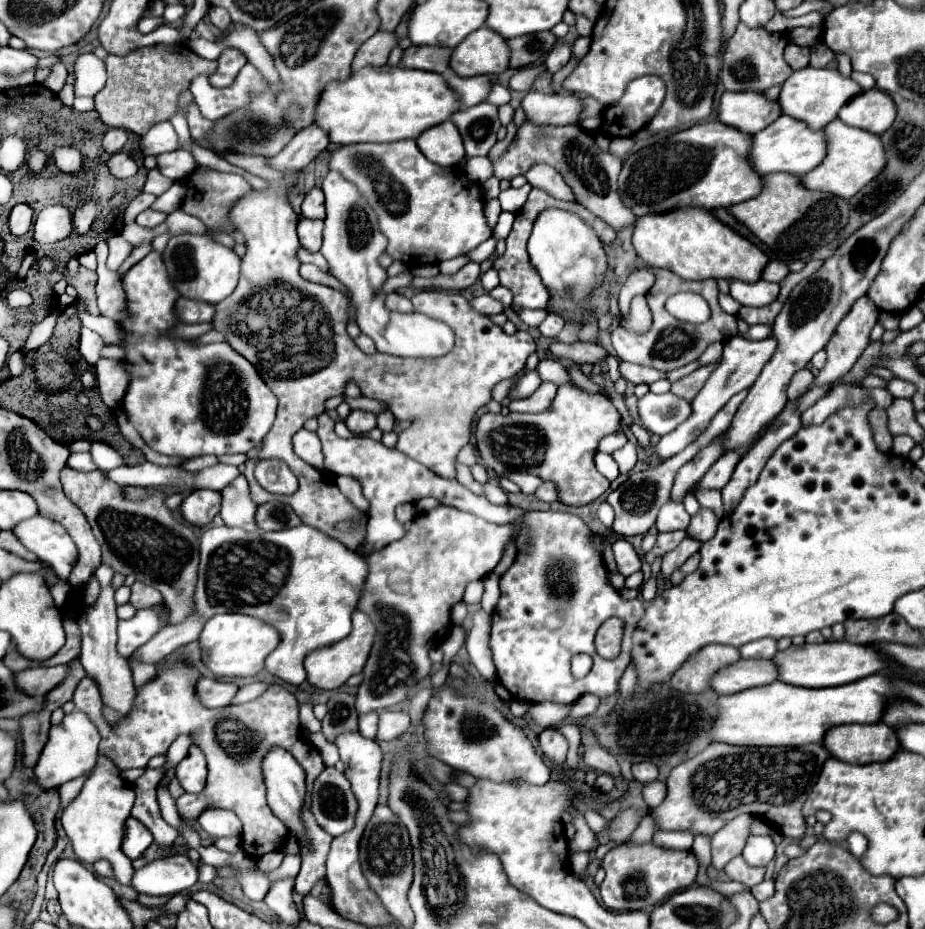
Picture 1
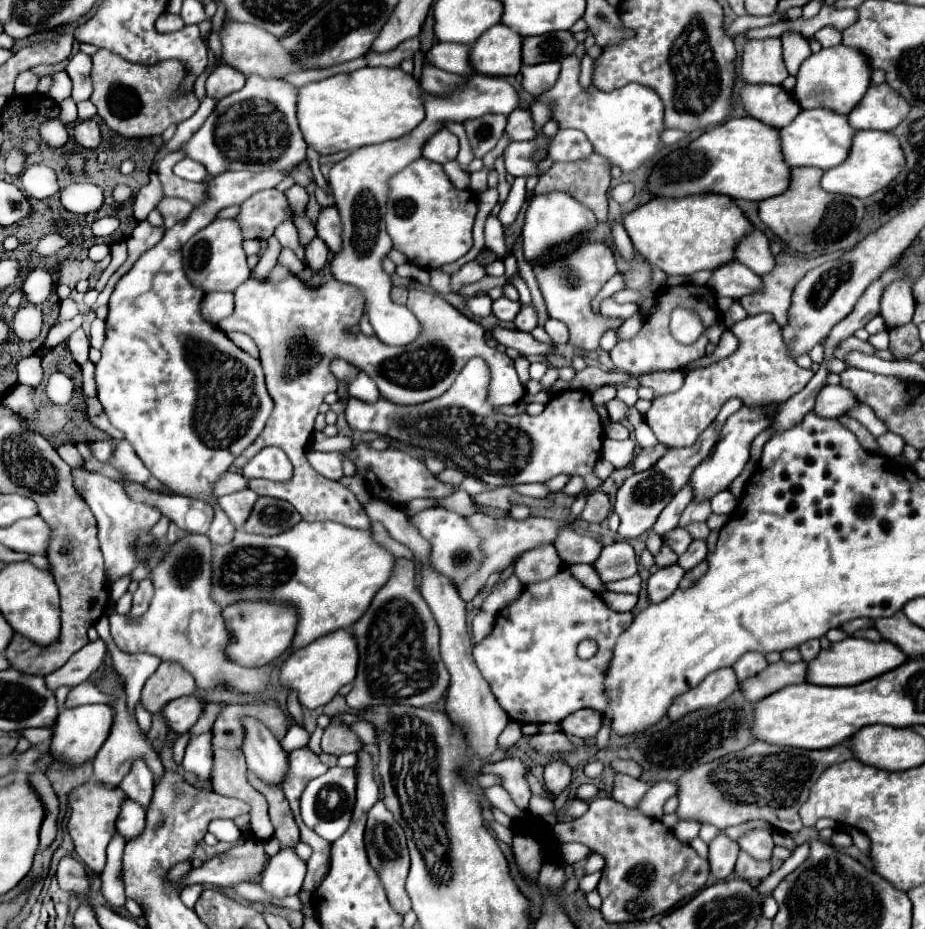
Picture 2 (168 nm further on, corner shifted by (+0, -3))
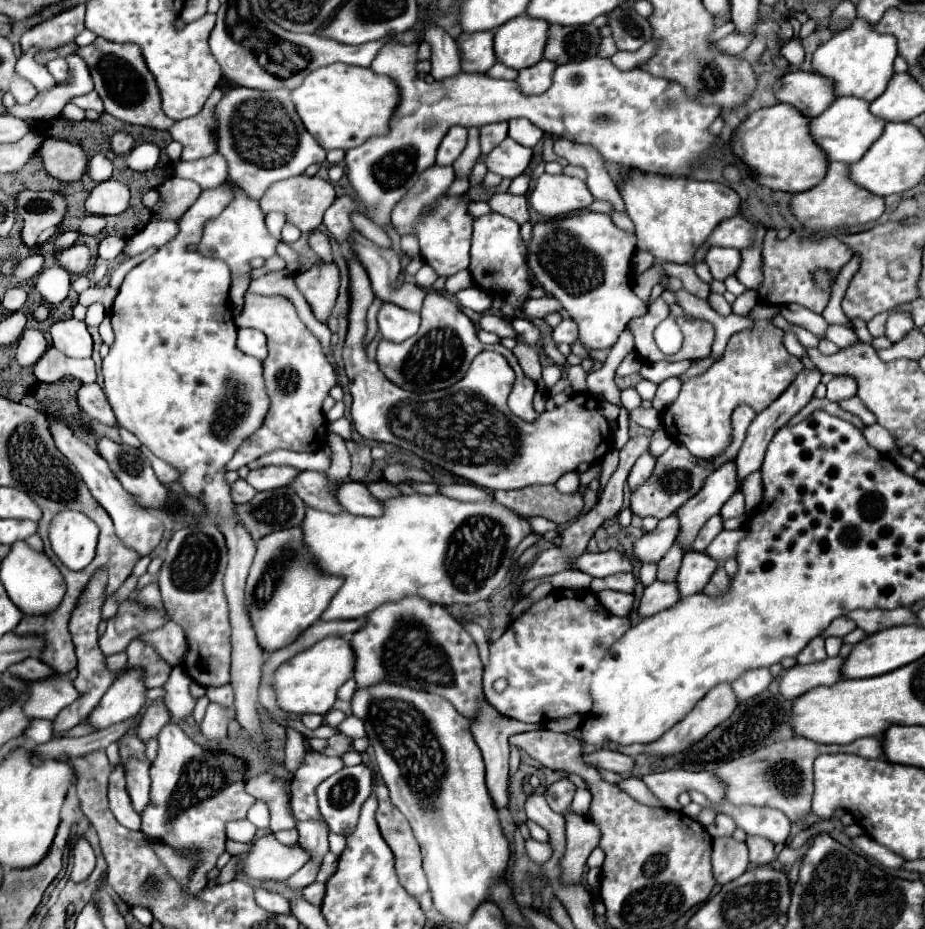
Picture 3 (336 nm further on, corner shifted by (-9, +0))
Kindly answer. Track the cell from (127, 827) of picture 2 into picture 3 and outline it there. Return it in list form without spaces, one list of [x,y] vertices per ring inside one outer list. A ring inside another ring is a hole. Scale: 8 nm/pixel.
[[[139,760],[125,762],[125,774],[127,774],[129,798],[133,802],[135,812],[141,814],[145,810],[145,806],[149,804],[149,786],[151,786],[149,766]]]

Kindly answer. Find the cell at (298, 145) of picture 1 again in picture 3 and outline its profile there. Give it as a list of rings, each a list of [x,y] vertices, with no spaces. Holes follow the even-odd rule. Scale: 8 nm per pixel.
[[[225,180],[217,188],[203,190],[197,202],[179,220],[179,234],[161,246],[149,260],[135,266],[123,280],[121,290],[113,302],[111,324],[115,332],[115,342],[109,354],[103,358],[103,388],[109,404],[117,416],[121,428],[133,432],[143,446],[147,446],[157,458],[165,460],[179,472],[179,484],[183,490],[197,498],[207,512],[217,520],[217,528],[225,536],[229,550],[229,564],[225,572],[225,594],[229,600],[231,628],[233,628],[233,666],[231,666],[231,686],[235,690],[235,710],[237,722],[251,734],[253,740],[265,744],[267,734],[261,726],[261,716],[257,712],[257,686],[261,678],[263,650],[257,646],[251,622],[245,614],[243,588],[255,556],[255,542],[235,514],[235,502],[231,498],[231,484],[227,482],[227,462],[239,450],[239,446],[263,426],[269,412],[269,396],[263,378],[261,360],[249,356],[237,348],[237,326],[233,322],[229,304],[229,268],[225,262],[207,260],[199,254],[197,244],[203,228],[209,220],[217,218],[225,206],[235,196],[237,184]]]

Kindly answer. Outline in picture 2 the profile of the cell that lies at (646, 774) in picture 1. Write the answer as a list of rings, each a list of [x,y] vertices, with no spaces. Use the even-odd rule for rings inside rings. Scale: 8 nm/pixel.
[[[614,759],[612,769],[616,773],[624,773],[624,775],[630,775],[630,777],[640,777],[640,773],[642,773],[642,767],[632,759]]]

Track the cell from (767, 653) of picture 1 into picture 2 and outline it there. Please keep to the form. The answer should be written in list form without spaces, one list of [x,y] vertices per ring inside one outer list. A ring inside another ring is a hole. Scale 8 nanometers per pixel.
[[[746,653],[744,657],[740,657],[732,665],[732,669],[734,669],[736,677],[738,677],[738,683],[746,681],[748,677],[754,677],[756,673],[764,671],[766,667],[768,667],[768,663],[766,663],[766,657],[762,653]]]

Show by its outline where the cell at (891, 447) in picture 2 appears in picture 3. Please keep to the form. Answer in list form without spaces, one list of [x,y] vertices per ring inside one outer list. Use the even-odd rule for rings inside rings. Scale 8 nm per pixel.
[[[879,424],[867,426],[865,432],[863,432],[863,436],[867,438],[867,442],[869,442],[873,448],[877,448],[877,450],[881,450],[881,452],[885,452],[885,454],[897,448],[895,436],[893,436],[889,430],[885,430],[883,426],[879,426]]]

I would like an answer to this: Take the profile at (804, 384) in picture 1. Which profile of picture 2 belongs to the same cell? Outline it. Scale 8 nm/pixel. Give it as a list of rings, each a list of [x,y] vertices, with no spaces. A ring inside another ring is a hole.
[[[758,313],[758,315],[752,315],[752,317],[746,317],[738,323],[732,325],[730,329],[740,345],[738,349],[722,359],[720,363],[714,363],[706,369],[694,369],[694,371],[688,371],[684,375],[684,385],[682,389],[678,389],[676,393],[670,393],[670,395],[664,395],[664,397],[656,397],[652,401],[652,407],[650,411],[646,413],[646,423],[650,425],[650,429],[654,431],[654,435],[658,437],[660,443],[668,445],[668,447],[690,447],[696,443],[696,439],[702,435],[702,431],[716,419],[720,407],[732,399],[732,397],[738,397],[746,407],[750,409],[756,409],[756,407],[762,407],[762,405],[770,405],[770,403],[784,403],[788,401],[792,395],[796,395],[800,389],[806,387],[806,383],[812,379],[812,371],[808,369],[800,369],[794,359],[786,353],[788,347],[782,339],[782,327],[776,325],[774,317],[770,313]]]

